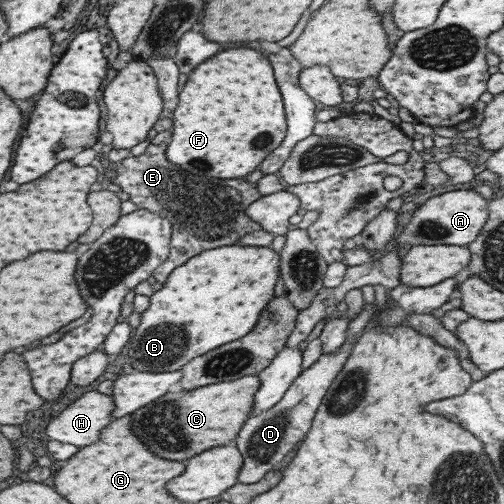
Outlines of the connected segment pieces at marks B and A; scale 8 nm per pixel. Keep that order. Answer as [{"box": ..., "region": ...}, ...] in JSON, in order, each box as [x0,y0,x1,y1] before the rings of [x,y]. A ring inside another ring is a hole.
[{"box":[129,246,283,372],"region":[[[223,246],[196,256],[182,268],[178,268],[170,282],[155,289],[152,306],[143,314],[141,325],[133,334],[129,346],[129,362],[142,372],[176,372],[183,370],[194,358],[204,356],[224,344],[250,335],[276,296],[280,282],[283,257],[271,247]]]},{"box":[396,189,489,248],"region":[[[473,189],[454,190],[440,196],[434,196],[424,202],[420,208],[413,210],[409,224],[400,228],[400,236],[396,236],[396,247],[412,248],[412,246],[432,246],[435,244],[451,244],[467,247],[482,231],[488,221],[489,201],[485,200]]]}]

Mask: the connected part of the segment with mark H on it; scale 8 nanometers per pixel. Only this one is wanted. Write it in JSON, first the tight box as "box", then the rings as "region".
{"box":[46,391,116,446],"region":[[[88,391],[54,417],[46,431],[51,439],[76,446],[90,446],[100,442],[103,431],[115,421],[116,409],[114,394]]]}

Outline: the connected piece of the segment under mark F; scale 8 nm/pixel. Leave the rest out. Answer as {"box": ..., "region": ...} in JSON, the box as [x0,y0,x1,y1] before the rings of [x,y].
{"box":[168,48,289,179],"region":[[[234,48],[234,50],[226,50],[226,52],[220,52],[218,56],[214,56],[210,62],[204,62],[202,66],[198,66],[194,70],[194,74],[190,76],[190,82],[186,86],[186,90],[182,92],[182,102],[180,102],[180,108],[176,110],[176,130],[174,130],[173,139],[169,145],[168,156],[172,162],[177,165],[188,168],[190,172],[194,174],[200,174],[200,179],[208,178],[244,178],[248,174],[256,172],[262,166],[262,162],[276,150],[282,146],[282,142],[286,140],[286,134],[289,131],[289,120],[286,116],[286,106],[284,106],[284,96],[282,96],[282,90],[276,82],[276,72],[274,72],[274,66],[272,62],[258,50],[254,48]]]}

